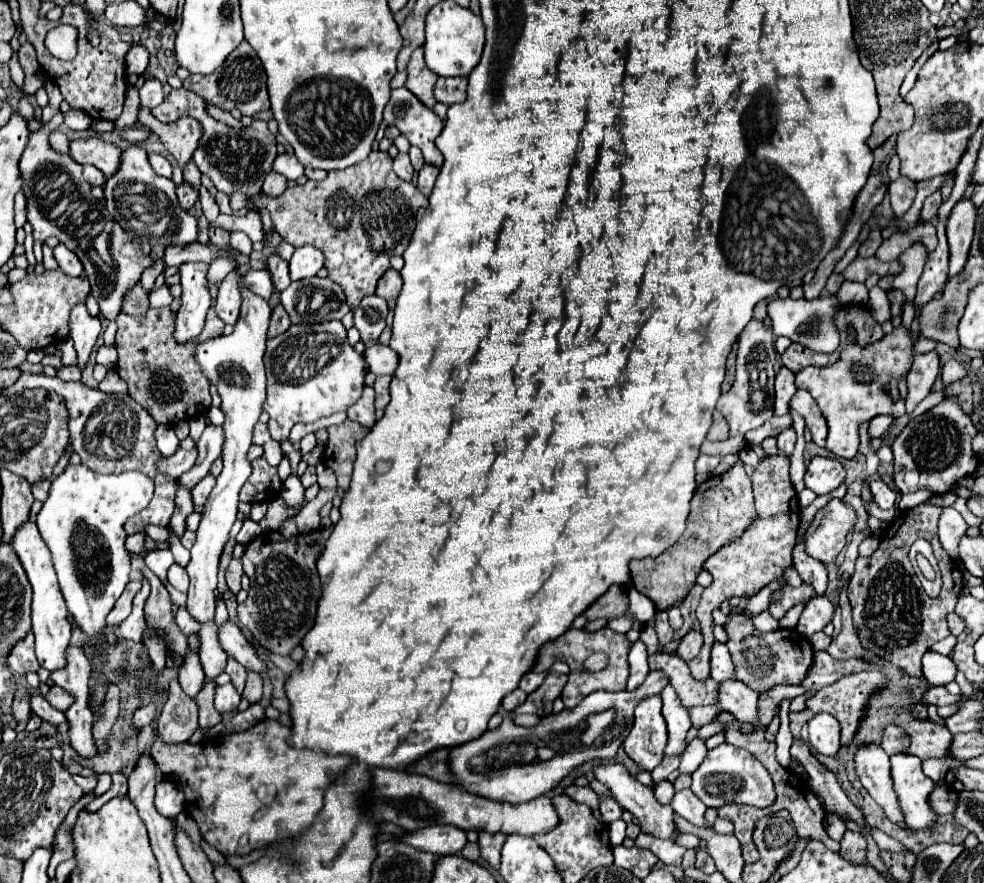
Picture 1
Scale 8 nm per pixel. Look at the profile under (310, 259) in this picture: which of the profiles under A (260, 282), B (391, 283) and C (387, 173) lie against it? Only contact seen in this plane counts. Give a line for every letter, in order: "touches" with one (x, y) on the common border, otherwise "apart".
A: apart
B: apart
C: touches (316, 248)

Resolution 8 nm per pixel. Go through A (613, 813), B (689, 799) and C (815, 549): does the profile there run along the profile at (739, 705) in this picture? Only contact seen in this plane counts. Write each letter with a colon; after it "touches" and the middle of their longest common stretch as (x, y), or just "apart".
A: apart
B: apart
C: apart

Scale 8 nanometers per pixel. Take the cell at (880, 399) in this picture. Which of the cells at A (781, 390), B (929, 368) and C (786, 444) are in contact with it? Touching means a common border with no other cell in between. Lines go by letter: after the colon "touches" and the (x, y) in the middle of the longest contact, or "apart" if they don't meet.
A: touches (794, 380)
B: touches (910, 365)
C: apart

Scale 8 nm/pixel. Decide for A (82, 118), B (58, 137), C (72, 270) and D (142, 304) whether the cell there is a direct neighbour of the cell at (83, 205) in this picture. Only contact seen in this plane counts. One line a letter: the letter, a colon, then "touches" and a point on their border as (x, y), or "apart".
A: touches (64, 119)
B: touches (52, 146)
C: touches (74, 254)
D: touches (126, 295)

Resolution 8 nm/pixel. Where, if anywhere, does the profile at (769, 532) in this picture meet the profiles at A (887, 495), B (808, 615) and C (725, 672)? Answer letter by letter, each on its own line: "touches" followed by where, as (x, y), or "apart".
A: apart
B: apart
C: touches (710, 658)

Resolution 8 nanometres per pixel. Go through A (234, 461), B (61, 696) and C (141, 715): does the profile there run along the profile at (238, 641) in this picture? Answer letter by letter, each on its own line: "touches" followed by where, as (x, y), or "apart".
A: touches (220, 643)
B: apart
C: apart

